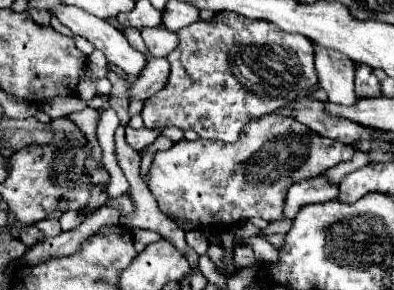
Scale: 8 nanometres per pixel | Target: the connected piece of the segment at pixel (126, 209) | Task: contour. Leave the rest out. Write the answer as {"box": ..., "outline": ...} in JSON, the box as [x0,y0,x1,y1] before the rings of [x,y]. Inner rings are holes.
{"box":[105,194,135,216],"outline":[[[121,194],[117,198],[109,198],[105,206],[111,206],[111,208],[119,210],[121,216],[127,216],[127,214],[133,214],[135,212],[135,204],[133,204],[131,194]]]}

